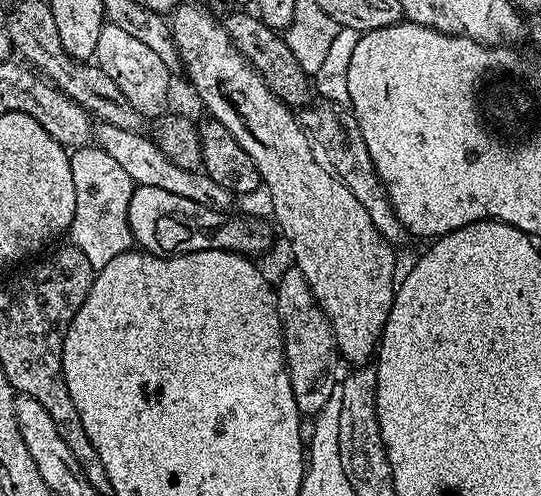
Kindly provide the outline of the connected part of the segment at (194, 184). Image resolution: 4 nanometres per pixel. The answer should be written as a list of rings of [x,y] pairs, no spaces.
[[[105,123],[101,124],[94,133],[99,148],[105,149],[110,159],[115,159],[122,166],[122,171],[130,175],[133,186],[160,187],[173,195],[180,195],[192,199],[195,203],[204,204],[207,208],[223,211],[228,209],[227,205],[234,201],[233,193],[226,191],[226,187],[214,183],[214,179],[210,179],[210,175],[202,171],[198,173],[186,171],[183,167],[170,163],[170,159],[166,159],[166,155],[162,155],[162,151],[156,146],[155,140],[151,136],[144,136],[143,132],[123,130]]]

